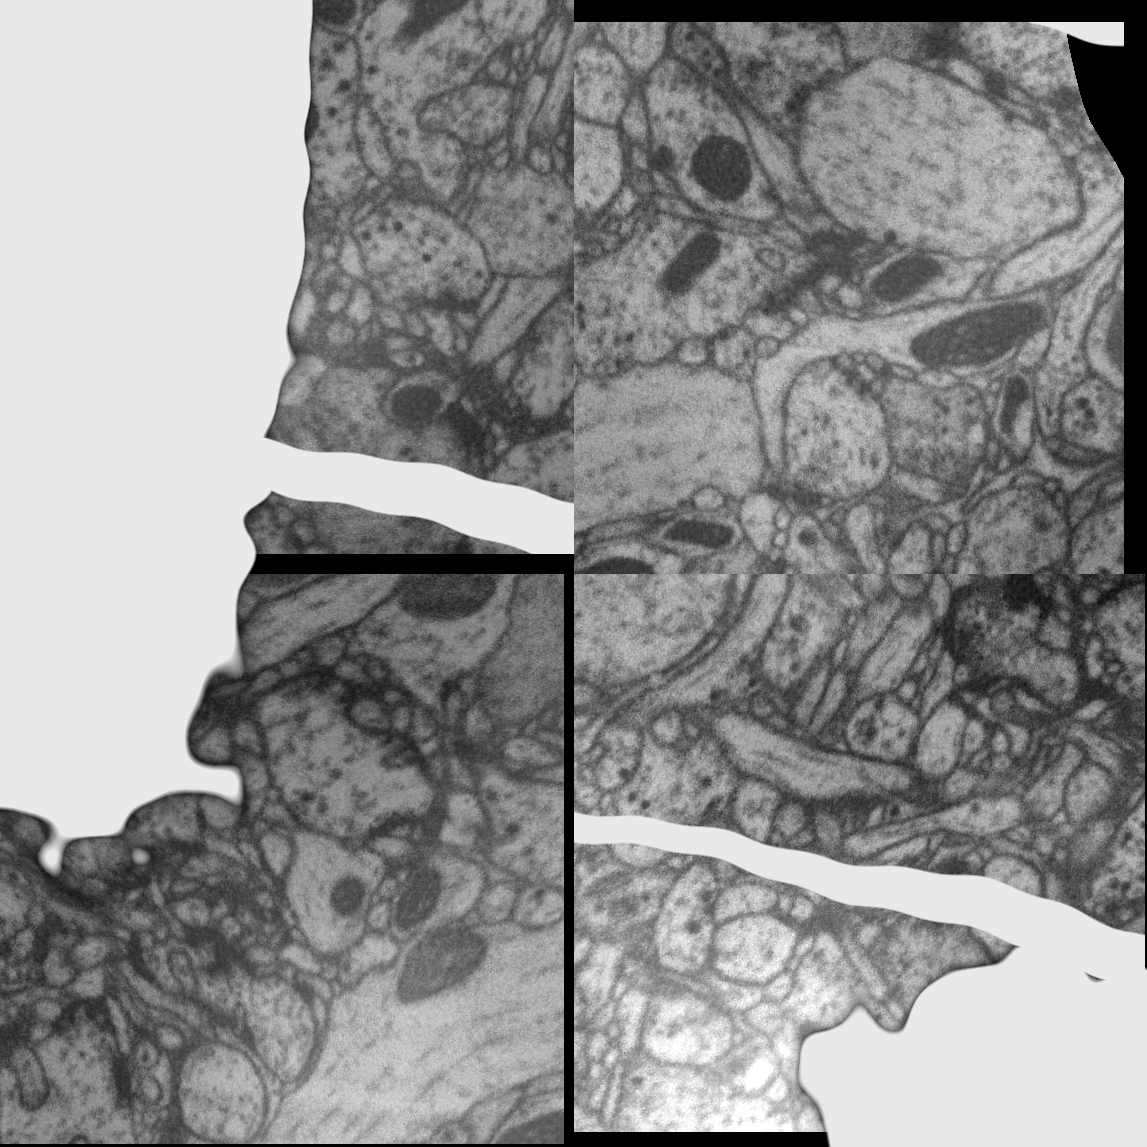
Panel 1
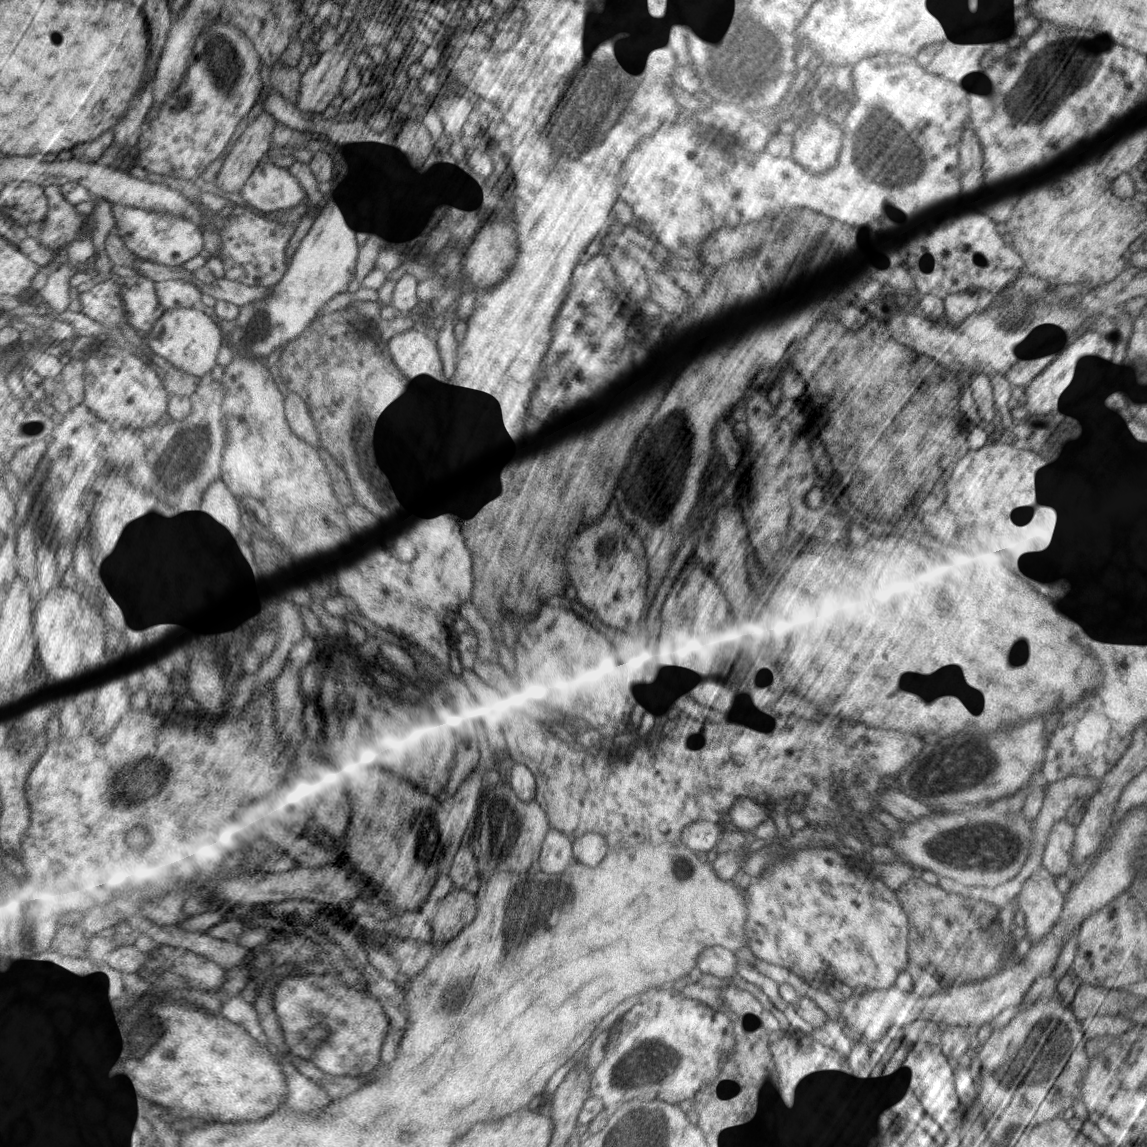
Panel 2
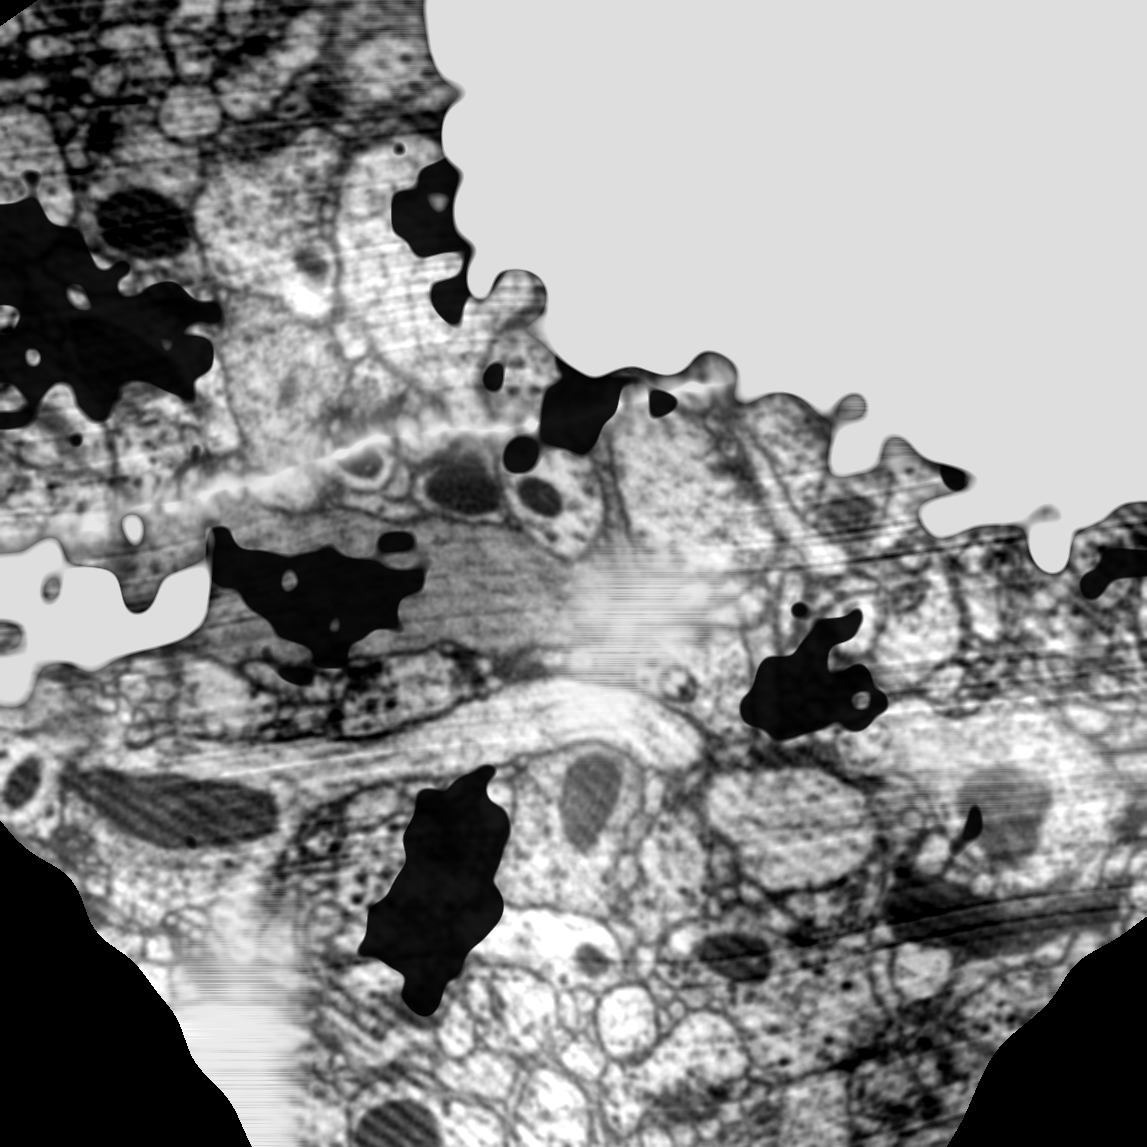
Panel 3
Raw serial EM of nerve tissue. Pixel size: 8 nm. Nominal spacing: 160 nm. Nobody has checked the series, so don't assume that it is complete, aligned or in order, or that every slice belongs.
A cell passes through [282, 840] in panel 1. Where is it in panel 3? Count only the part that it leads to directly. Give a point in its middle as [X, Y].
[941, 683]

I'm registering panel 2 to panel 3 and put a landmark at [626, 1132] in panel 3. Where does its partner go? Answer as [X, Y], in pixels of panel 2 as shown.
[111, 282]

